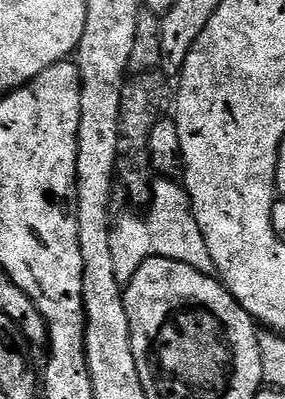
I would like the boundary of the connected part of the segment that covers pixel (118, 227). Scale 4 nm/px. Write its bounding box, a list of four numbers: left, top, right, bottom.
[112,178,215,285]

